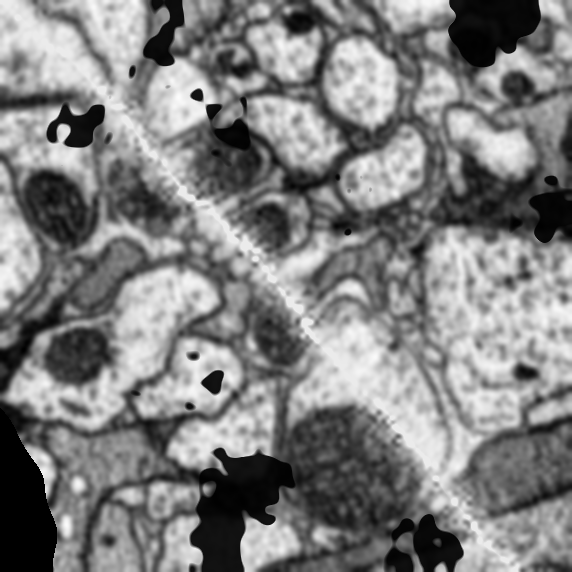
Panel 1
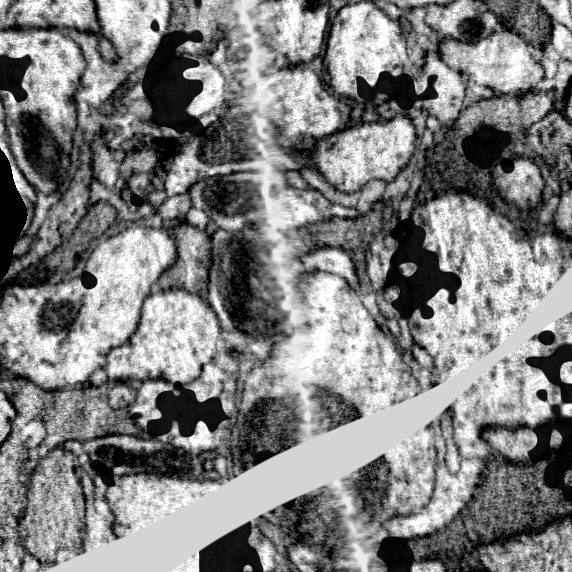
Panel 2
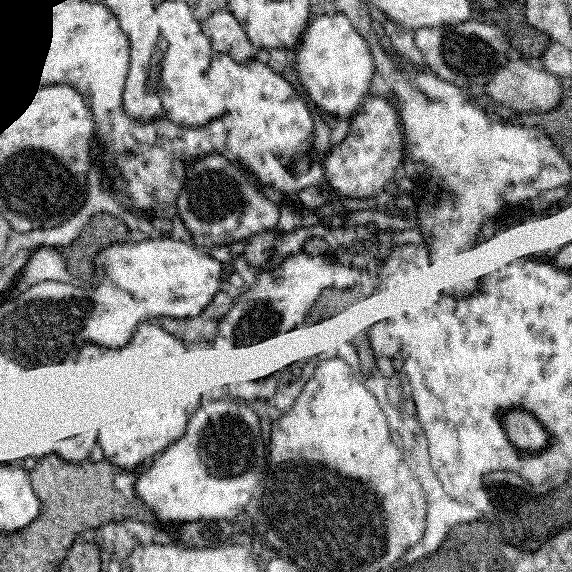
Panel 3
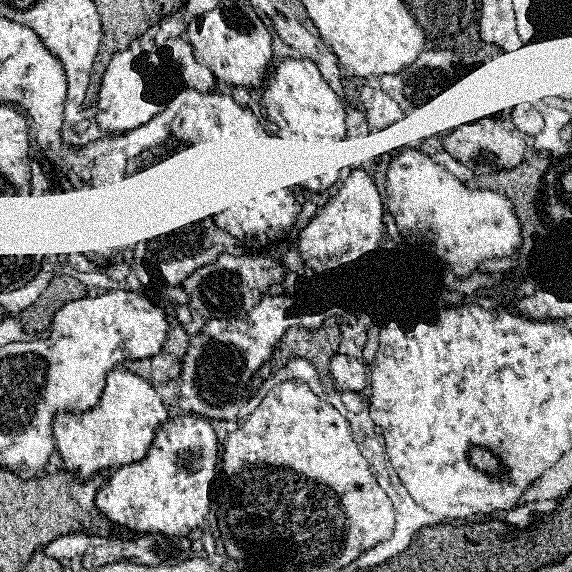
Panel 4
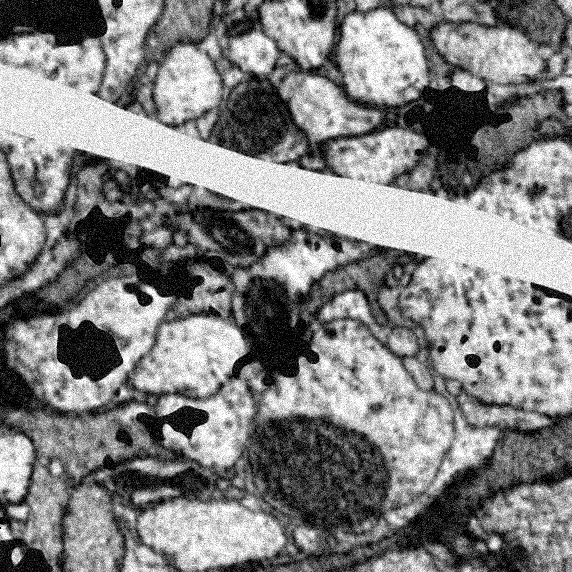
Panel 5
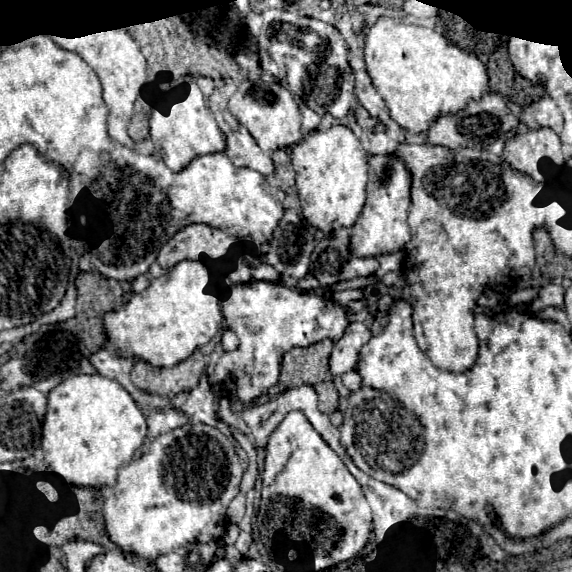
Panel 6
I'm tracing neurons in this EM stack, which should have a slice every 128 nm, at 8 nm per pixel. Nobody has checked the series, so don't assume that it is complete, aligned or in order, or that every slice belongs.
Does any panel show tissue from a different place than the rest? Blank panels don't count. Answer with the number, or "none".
none

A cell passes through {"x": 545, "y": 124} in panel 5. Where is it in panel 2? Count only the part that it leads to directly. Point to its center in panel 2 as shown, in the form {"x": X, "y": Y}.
{"x": 559, "y": 143}

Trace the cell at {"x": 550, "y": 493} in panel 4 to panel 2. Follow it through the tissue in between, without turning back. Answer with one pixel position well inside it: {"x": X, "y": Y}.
{"x": 524, "y": 445}

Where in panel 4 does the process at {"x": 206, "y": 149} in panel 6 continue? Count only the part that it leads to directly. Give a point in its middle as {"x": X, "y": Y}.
{"x": 128, "y": 97}

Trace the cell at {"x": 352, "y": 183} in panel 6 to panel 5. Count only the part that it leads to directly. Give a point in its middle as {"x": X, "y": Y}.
{"x": 380, "y": 58}

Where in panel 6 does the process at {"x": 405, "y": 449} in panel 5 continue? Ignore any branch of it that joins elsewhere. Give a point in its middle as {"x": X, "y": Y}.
{"x": 313, "y": 515}

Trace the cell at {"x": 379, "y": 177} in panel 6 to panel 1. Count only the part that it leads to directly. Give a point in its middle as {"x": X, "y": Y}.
{"x": 370, "y": 181}

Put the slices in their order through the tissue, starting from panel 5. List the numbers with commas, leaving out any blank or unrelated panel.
5, 2, 1, 4, 3, 6

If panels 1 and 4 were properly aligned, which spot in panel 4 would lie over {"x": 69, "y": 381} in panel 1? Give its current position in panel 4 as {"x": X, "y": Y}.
{"x": 0, "y": 411}

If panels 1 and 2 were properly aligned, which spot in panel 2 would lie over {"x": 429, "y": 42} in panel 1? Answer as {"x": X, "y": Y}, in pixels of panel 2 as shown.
{"x": 435, "y": 23}

